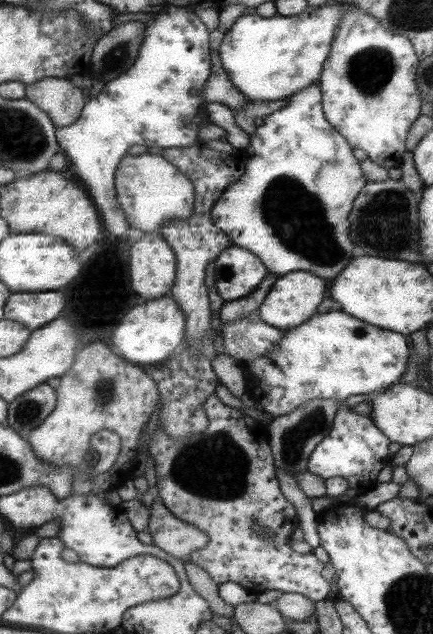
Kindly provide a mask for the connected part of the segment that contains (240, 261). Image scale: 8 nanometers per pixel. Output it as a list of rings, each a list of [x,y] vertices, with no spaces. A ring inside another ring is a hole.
[[[232,245],[215,260],[216,291],[225,302],[247,296],[267,277],[266,265],[254,252]]]

